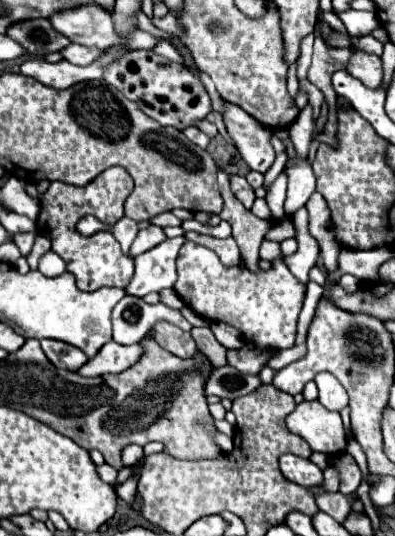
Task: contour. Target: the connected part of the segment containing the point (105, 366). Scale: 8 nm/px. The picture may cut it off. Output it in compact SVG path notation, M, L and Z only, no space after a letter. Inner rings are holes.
M109 341L91 361L87 361L79 369L79 375L99 377L107 373L121 373L127 367L135 365L141 357L143 357L141 345L119 345L115 341Z

